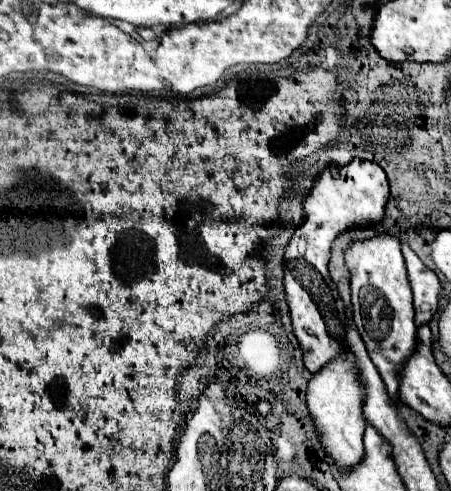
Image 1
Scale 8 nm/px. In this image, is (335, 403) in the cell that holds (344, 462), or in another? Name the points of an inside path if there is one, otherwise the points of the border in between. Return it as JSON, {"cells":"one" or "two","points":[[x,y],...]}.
{"cells":"one","points":[[340,443]]}

